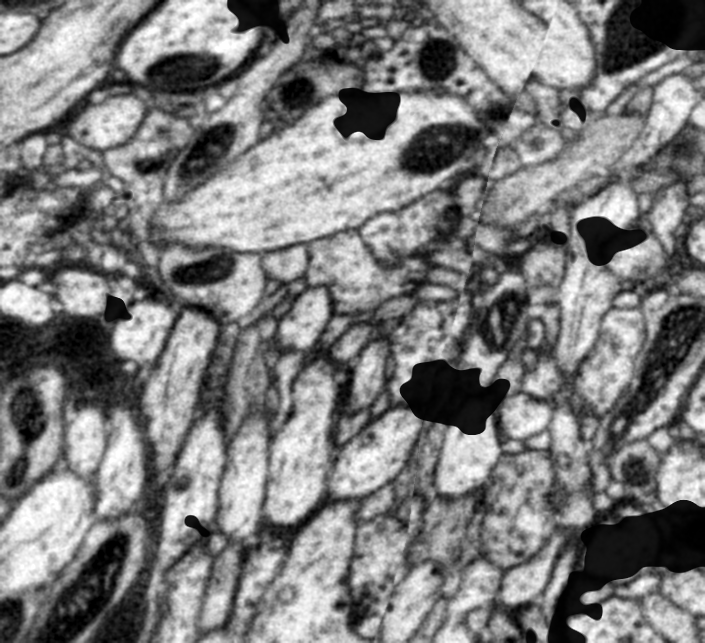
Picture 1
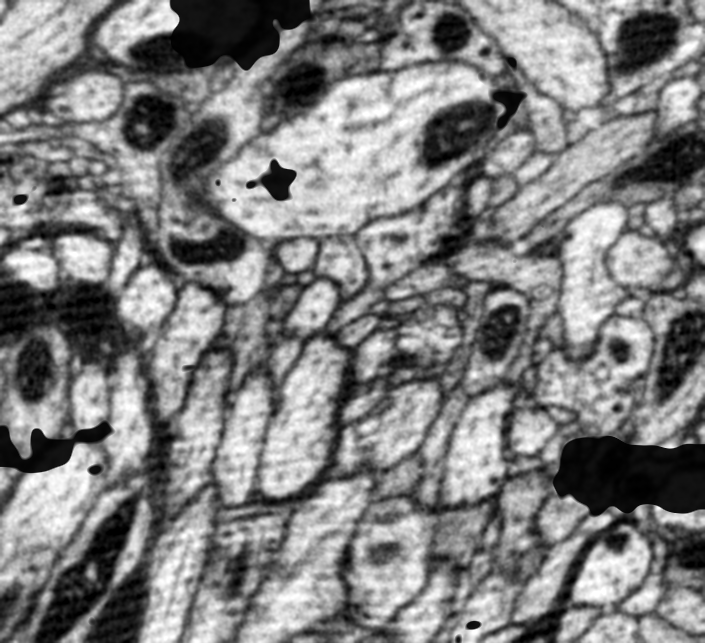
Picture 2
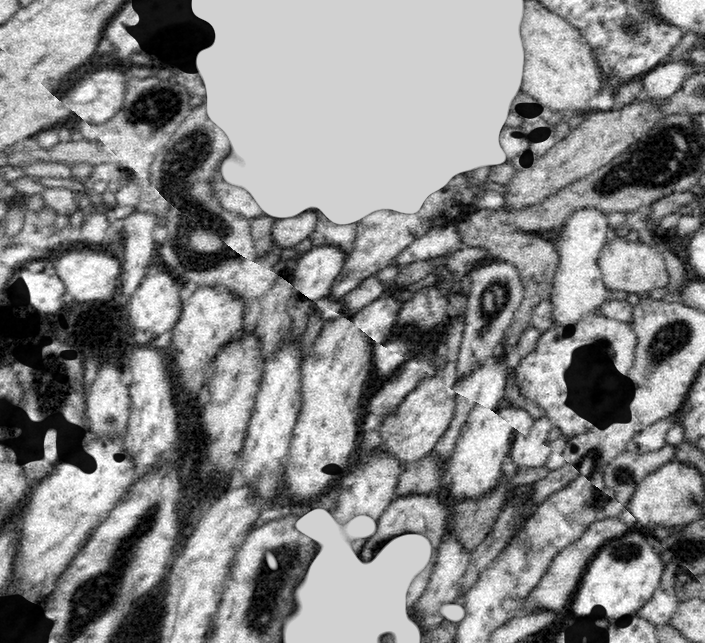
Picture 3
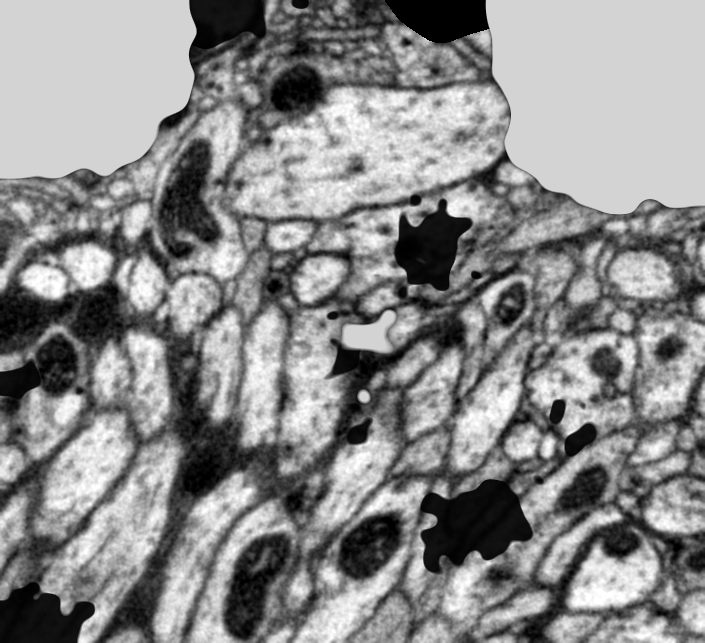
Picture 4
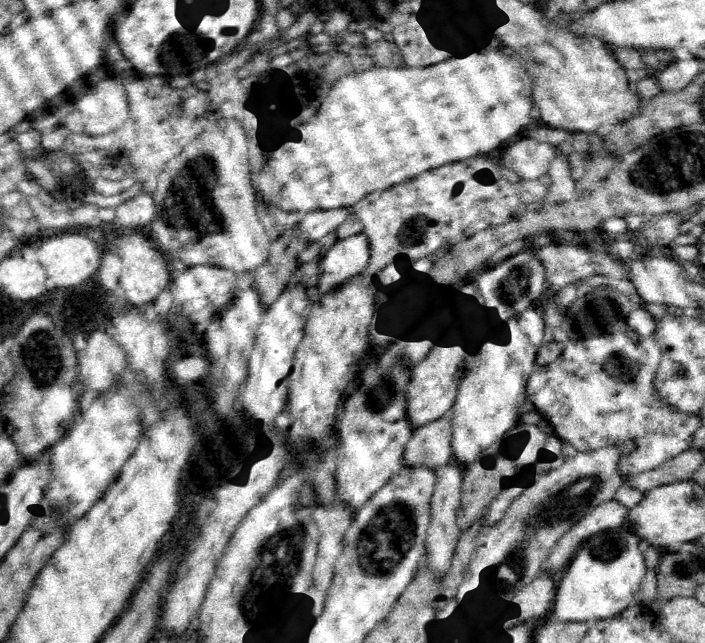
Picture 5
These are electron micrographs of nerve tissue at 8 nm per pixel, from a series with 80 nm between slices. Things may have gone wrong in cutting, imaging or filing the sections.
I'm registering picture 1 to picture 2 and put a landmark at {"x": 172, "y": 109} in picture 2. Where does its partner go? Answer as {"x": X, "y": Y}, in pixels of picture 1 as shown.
{"x": 180, "y": 129}

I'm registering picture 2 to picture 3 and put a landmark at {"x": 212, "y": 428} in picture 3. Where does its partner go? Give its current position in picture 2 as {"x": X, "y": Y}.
{"x": 189, "y": 422}

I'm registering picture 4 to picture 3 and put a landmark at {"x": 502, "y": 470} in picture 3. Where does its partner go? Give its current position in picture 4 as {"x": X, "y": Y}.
{"x": 491, "y": 461}

